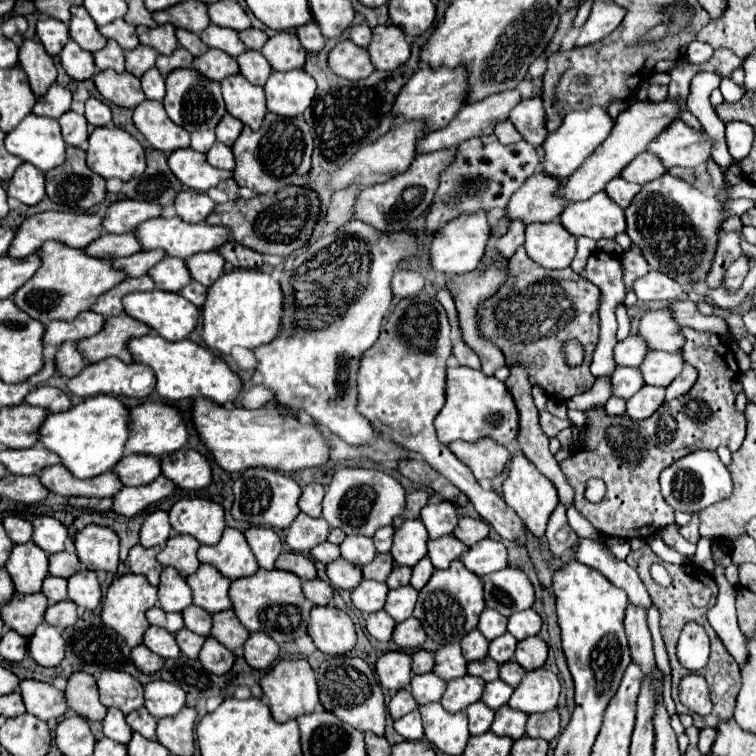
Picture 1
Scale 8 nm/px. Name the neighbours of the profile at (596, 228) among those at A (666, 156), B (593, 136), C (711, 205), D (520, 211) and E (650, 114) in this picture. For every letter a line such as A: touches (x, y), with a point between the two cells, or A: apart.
A: apart
B: apart
C: touches (624, 220)
D: touches (561, 211)
E: touches (586, 199)

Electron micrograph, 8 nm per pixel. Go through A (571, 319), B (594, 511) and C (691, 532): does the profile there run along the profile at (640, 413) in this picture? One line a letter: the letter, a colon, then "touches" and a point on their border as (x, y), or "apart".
A: apart
B: touches (647, 417)
C: apart

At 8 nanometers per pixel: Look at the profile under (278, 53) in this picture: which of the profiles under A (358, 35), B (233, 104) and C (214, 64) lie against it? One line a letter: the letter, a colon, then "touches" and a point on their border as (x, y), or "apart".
A: apart
B: apart
C: apart

